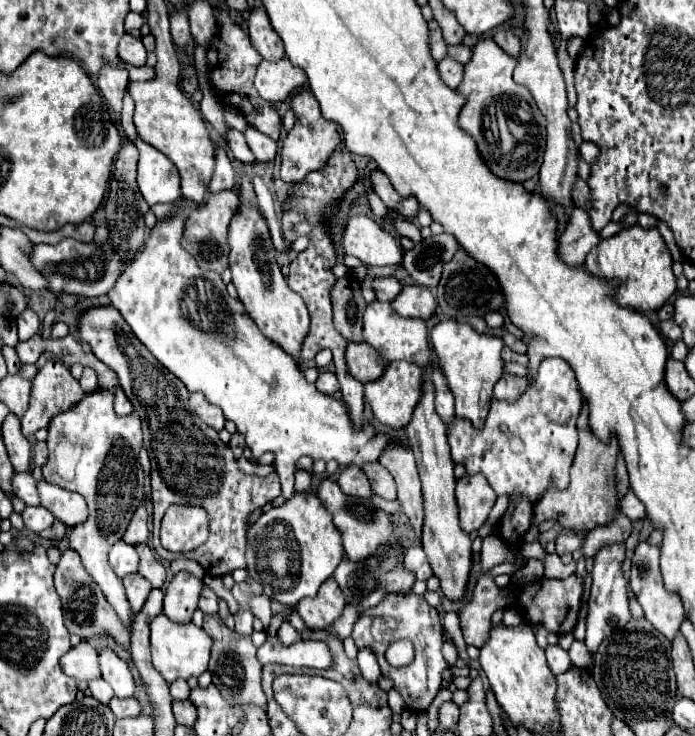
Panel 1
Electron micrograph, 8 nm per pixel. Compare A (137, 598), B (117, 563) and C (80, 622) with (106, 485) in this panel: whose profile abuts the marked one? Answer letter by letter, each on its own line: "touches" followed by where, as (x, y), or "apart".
A: touches (126, 596)
B: touches (108, 562)
C: touches (98, 587)

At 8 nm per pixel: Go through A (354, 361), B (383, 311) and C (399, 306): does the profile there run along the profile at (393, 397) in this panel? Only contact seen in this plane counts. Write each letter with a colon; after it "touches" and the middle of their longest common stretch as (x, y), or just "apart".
A: touches (377, 377)
B: touches (406, 361)
C: apart

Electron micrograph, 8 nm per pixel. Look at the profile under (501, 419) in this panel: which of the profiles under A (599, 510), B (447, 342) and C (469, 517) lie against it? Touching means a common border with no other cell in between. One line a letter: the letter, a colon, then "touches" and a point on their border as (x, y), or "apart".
A: touches (570, 466)
B: touches (472, 422)
C: touches (486, 479)

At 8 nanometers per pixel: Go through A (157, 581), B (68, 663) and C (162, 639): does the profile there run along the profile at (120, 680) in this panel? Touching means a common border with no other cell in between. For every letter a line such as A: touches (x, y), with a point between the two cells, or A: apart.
A: apart
B: touches (98, 665)
C: apart

